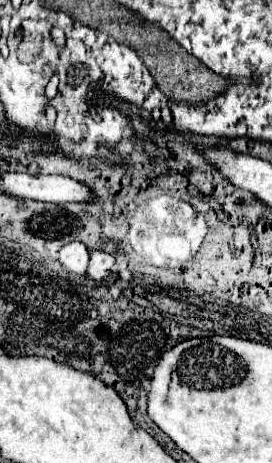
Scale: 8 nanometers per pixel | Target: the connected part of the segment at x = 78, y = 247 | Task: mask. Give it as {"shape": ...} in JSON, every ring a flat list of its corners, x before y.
{"shape":[[71,241,59,249,59,261,69,273,85,277,87,263,89,263,89,251,81,241]]}

